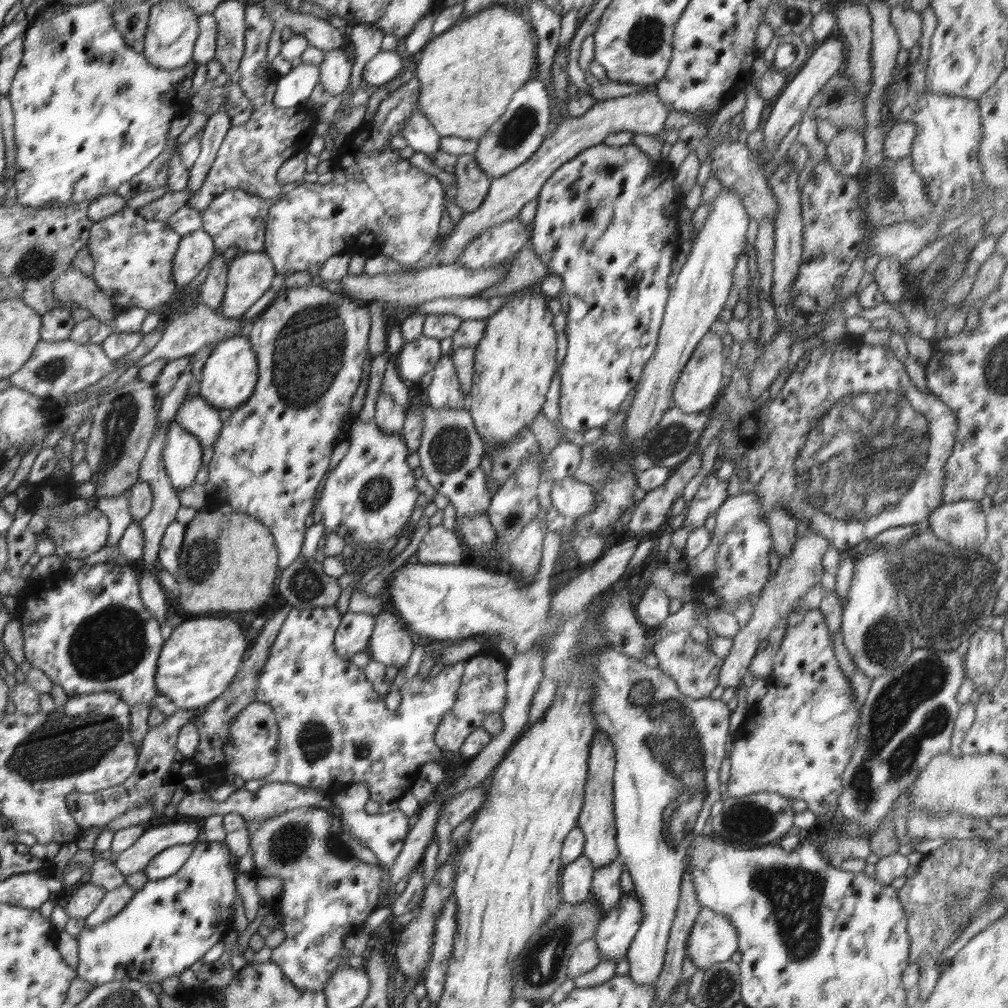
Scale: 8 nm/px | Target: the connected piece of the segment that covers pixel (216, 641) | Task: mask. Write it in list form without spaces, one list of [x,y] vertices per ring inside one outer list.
[[[206,616],[182,622],[165,640],[154,684],[179,709],[203,709],[229,687],[246,652],[246,638],[240,624],[227,616]]]

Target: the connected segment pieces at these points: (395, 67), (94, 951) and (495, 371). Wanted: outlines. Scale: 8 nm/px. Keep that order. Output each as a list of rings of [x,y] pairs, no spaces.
[[[380,51],[362,70],[362,80],[372,86],[386,86],[403,71],[402,55],[396,51]]]
[[[225,841],[198,842],[178,872],[164,879],[149,880],[135,891],[132,900],[114,917],[94,928],[83,927],[76,937],[79,944],[77,976],[95,984],[95,987],[126,978],[149,986],[152,982],[161,983],[171,976],[178,977],[194,962],[201,960],[214,944],[233,930],[232,905],[237,895],[234,872],[239,872],[239,859],[235,868],[228,867],[228,859],[232,855]]]
[[[531,284],[506,297],[509,300],[504,307],[486,320],[488,323],[484,335],[475,347],[473,383],[469,394],[468,411],[473,418],[476,432],[483,442],[489,444],[489,448],[499,448],[507,444],[521,430],[530,427],[543,409],[546,393],[557,370],[554,314],[551,314],[547,305],[551,298],[541,291],[538,284]]]

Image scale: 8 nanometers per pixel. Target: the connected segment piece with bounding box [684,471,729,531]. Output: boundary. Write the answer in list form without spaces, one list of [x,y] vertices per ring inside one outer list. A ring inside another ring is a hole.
[[[709,473],[700,484],[698,491],[692,498],[692,502],[684,518],[684,528],[688,531],[702,528],[708,520],[708,516],[715,516],[728,498],[727,488],[729,480],[720,480],[715,473]]]

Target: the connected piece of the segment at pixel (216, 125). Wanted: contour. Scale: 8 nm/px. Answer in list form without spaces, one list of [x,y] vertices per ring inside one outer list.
[[[222,107],[205,124],[202,130],[200,154],[195,160],[194,166],[189,170],[190,180],[187,188],[190,194],[196,194],[197,190],[204,185],[204,179],[206,179],[224,135],[230,127],[230,117],[226,115],[226,110]]]

